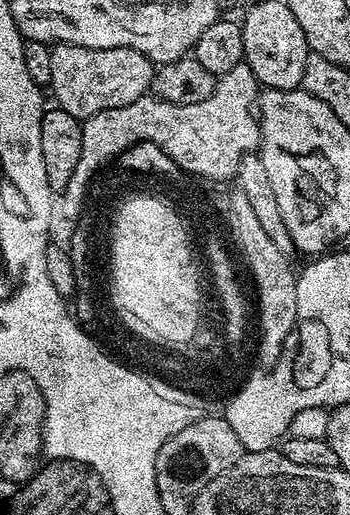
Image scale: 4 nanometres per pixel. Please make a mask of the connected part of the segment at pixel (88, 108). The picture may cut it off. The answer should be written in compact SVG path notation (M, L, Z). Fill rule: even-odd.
M58 44L50 53L54 104L80 119L113 107L125 107L144 96L153 85L150 59L132 49L90 49Z

